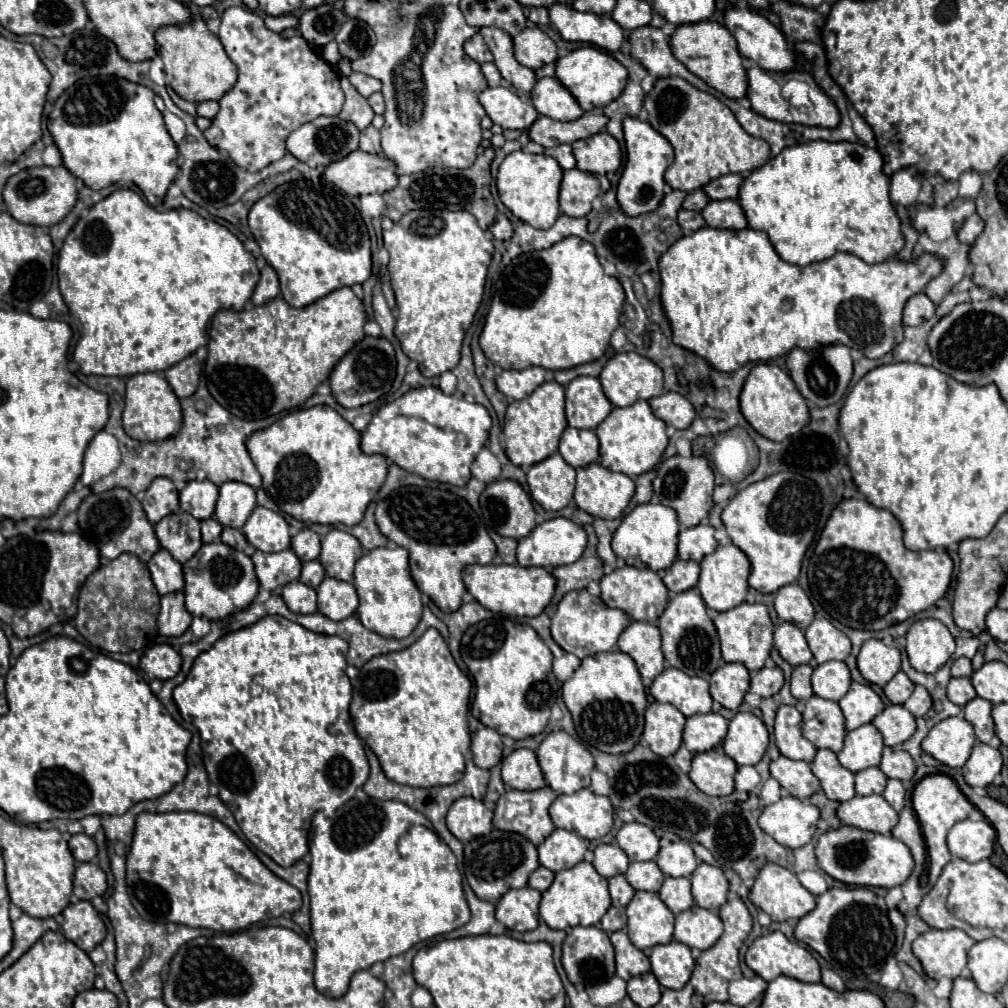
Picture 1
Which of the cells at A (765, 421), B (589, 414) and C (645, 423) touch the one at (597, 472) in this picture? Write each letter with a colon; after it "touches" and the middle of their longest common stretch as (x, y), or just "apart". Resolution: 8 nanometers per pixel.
A: apart
B: apart
C: touches (615, 471)

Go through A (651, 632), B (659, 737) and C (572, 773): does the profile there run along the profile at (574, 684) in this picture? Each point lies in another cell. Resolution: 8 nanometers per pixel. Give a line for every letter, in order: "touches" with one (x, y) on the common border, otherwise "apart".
A: touches (633, 661)
B: touches (644, 722)
C: touches (582, 741)

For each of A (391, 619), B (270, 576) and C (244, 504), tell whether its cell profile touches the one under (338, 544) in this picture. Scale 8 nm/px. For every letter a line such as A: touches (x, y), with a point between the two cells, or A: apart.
A: touches (354, 566)
B: apart
C: apart

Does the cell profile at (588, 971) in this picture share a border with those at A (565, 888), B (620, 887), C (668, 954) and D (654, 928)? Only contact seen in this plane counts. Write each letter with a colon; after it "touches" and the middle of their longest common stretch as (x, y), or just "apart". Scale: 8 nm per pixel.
A: touches (582, 925)
B: apart
C: apart
D: apart

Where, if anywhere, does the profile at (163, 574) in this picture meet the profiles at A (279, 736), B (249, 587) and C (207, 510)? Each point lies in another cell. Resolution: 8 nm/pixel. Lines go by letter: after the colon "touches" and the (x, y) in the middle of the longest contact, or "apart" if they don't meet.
A: apart
B: touches (183, 577)
C: apart

